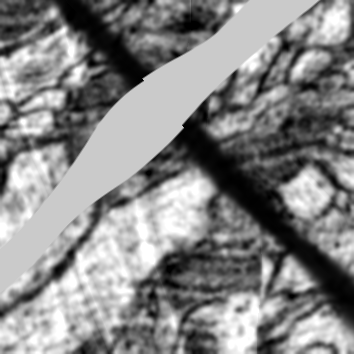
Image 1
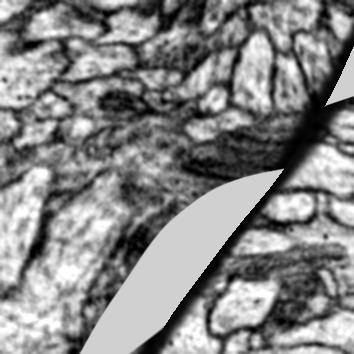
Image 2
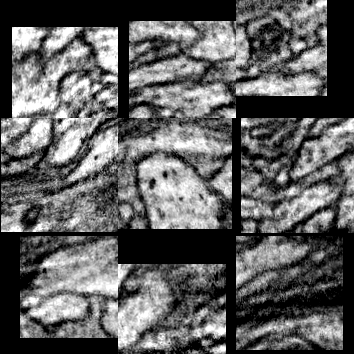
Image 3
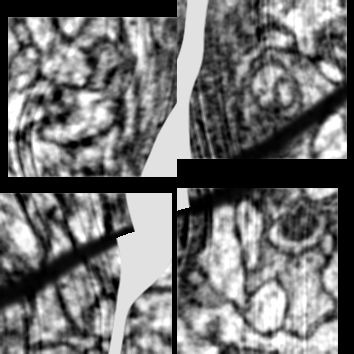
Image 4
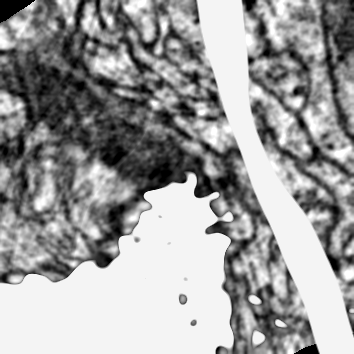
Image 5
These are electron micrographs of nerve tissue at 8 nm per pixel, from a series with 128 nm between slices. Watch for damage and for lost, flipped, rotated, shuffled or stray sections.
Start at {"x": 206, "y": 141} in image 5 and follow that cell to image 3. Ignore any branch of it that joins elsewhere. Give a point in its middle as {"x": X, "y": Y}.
{"x": 287, "y": 215}

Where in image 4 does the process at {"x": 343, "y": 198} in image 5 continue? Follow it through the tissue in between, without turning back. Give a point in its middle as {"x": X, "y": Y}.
{"x": 52, "y": 324}

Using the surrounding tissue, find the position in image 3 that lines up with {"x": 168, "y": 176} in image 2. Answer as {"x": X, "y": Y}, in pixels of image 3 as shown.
{"x": 271, "y": 300}

